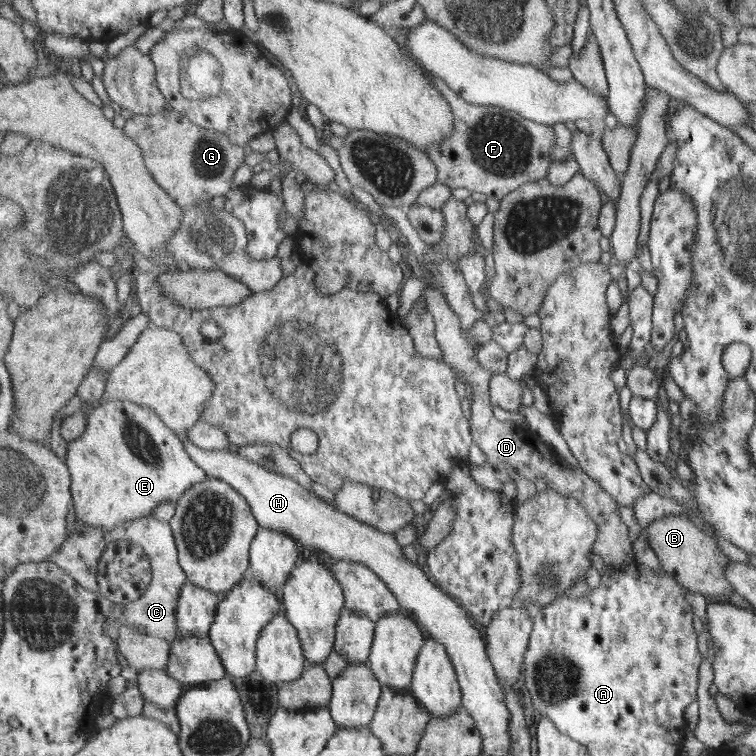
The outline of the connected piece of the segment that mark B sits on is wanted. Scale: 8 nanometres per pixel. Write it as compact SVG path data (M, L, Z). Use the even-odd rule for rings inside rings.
M681 515L653 520L653 524L649 524L643 532L647 534L649 544L655 549L665 572L677 577L685 588L705 596L726 598L733 594L733 587L729 585L725 573L727 572L725 568L729 566L727 554L723 554L719 542L701 530L691 518Z

